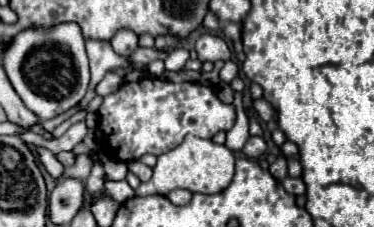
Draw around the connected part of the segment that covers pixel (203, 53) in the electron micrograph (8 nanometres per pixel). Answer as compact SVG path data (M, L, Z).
M215 34L199 36L199 40L195 42L195 50L197 50L199 60L203 60L203 62L217 62L217 60L225 62L231 56L225 40Z

